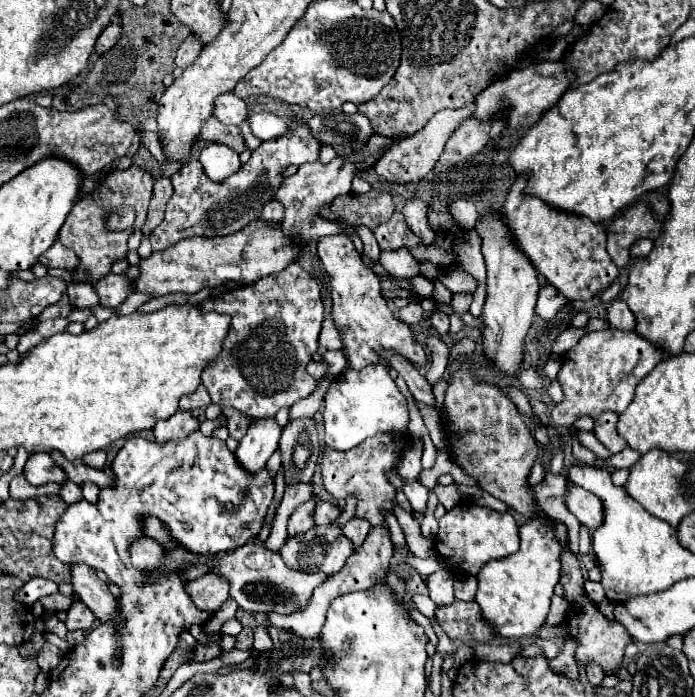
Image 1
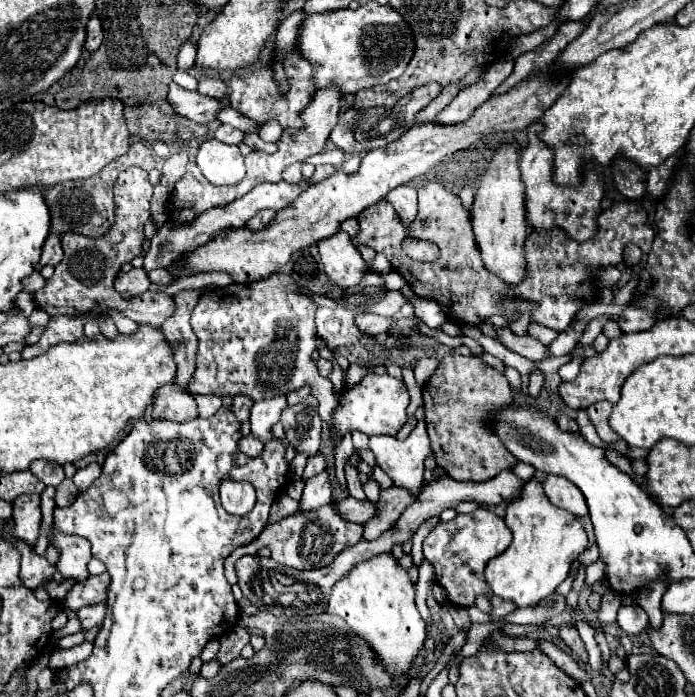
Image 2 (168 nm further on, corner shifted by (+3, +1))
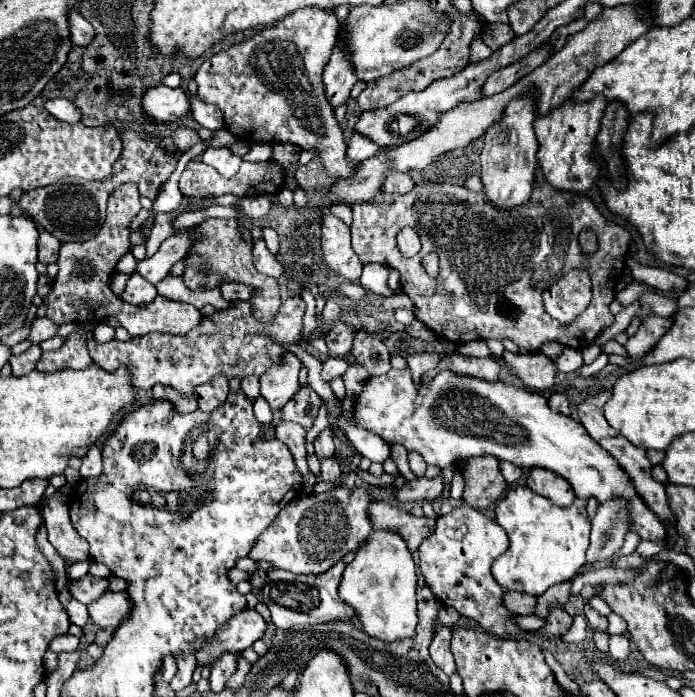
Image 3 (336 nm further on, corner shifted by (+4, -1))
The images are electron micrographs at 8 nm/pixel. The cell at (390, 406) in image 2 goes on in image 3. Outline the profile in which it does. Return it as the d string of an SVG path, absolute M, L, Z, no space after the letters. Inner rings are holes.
M406 368L406 370L392 370L382 376L368 378L354 406L354 418L360 428L366 428L378 434L384 442L404 444L408 450L416 450L418 454L422 454L426 464L434 464L440 468L454 466L462 456L484 456L484 454L492 454L498 460L508 460L520 468L546 468L566 478L578 498L584 498L584 500L596 498L598 504L614 498L622 498L628 504L628 528L636 532L642 540L662 542L666 538L664 524L640 498L640 494L632 484L632 478L618 464L618 460L608 450L604 450L592 436L588 436L588 432L580 422L574 422L572 418L550 410L548 400L540 394L532 394L524 388L504 384L504 382L472 380L472 378L456 376L454 372L444 372L444 370L436 374L430 386L414 388L410 372Z

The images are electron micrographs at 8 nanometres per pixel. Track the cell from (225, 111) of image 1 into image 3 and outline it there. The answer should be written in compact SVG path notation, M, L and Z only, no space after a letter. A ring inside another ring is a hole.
M164 84L144 94L144 110L156 122L178 122L192 116L190 96L184 88L168 88Z

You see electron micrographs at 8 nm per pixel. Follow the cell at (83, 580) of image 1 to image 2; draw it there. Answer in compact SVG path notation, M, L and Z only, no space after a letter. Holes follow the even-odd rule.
M51 526L49 542L53 542L53 546L57 546L59 550L59 562L55 566L63 574L63 578L77 578L79 582L85 582L89 578L87 562L91 560L89 540L81 536L61 534Z

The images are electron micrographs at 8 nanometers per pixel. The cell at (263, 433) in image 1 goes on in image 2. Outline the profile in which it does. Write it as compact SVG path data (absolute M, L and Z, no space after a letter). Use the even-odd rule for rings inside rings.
M271 398L265 402L255 402L251 408L251 432L261 440L269 442L273 440L271 436L271 426L279 422L281 410L287 406L287 398Z

